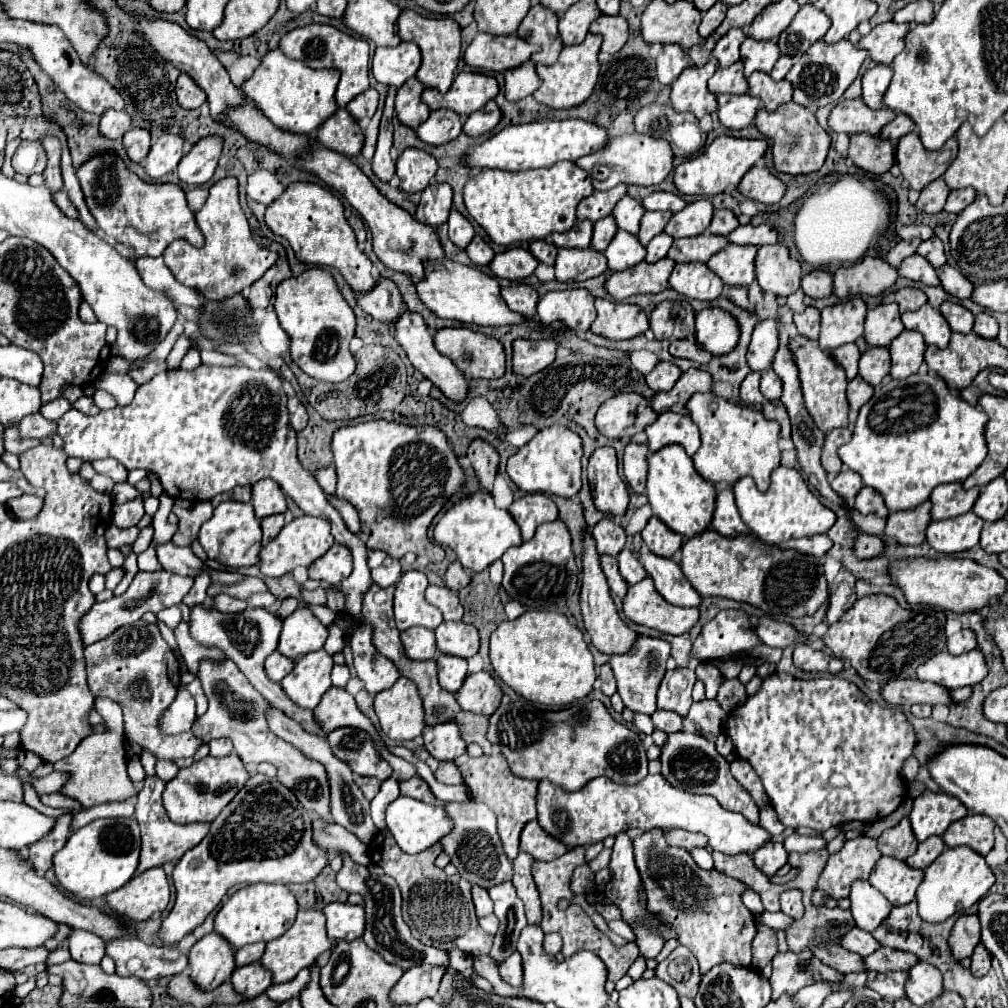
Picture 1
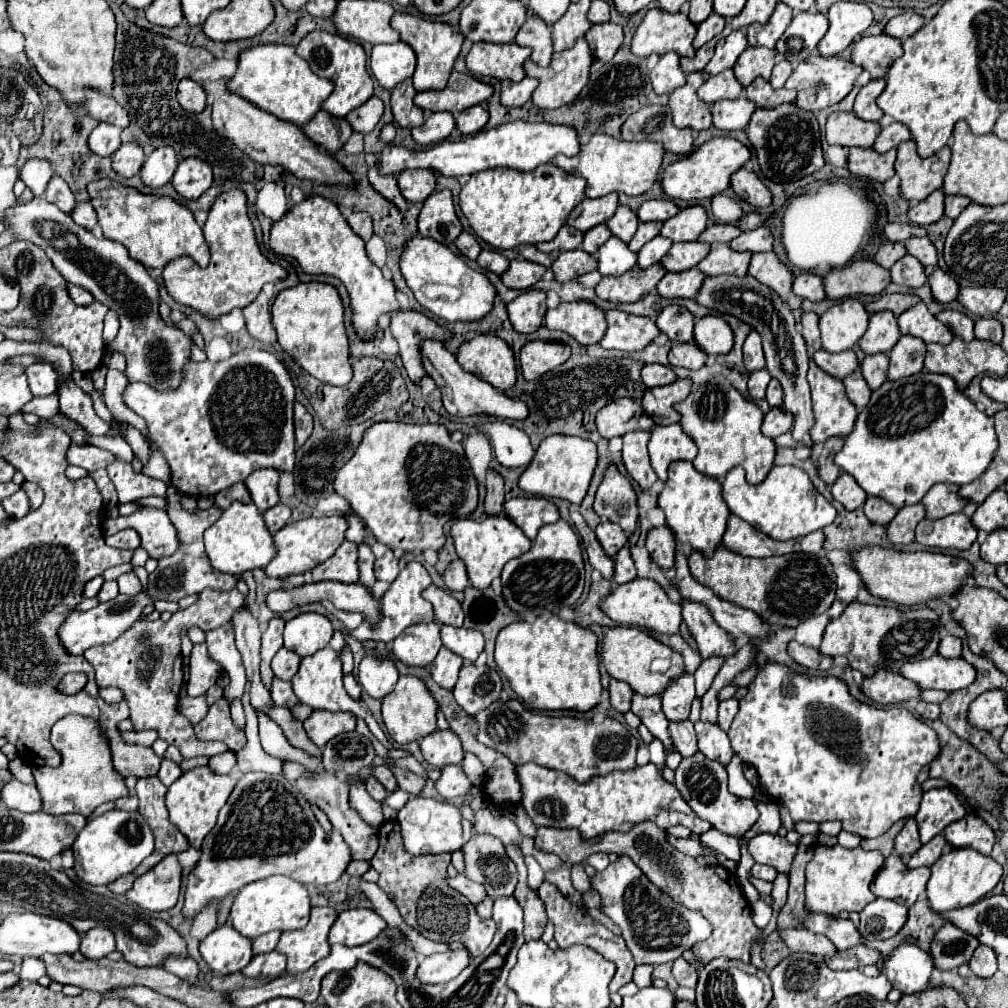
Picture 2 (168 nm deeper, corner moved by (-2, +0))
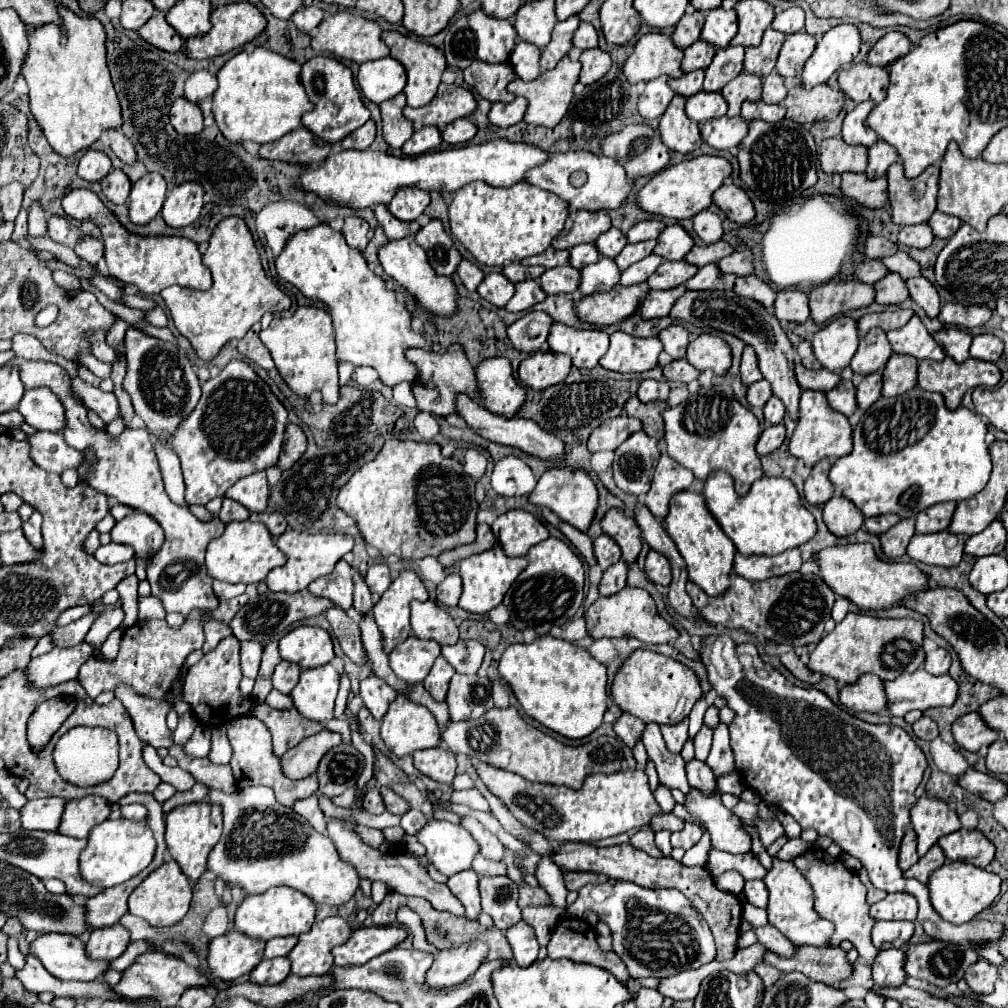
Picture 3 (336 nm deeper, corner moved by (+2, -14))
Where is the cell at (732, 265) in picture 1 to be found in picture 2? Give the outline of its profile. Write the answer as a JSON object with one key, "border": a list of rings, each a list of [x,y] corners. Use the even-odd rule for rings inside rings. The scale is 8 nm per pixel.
{"border":[[[728,244],[712,246],[710,254],[698,264],[698,268],[706,276],[720,276],[720,274],[736,274],[746,276],[750,264],[750,252],[734,252]]]}

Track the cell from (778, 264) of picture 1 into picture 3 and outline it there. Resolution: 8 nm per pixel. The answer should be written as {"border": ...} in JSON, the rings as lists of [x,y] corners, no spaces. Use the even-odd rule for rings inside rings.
{"border":[[[754,274],[744,276],[744,278],[736,278],[734,292],[738,296],[742,296],[742,298],[748,298],[748,300],[754,300],[754,302],[762,304],[768,312],[772,312],[772,304],[776,300],[776,292],[766,282],[756,278]]]}

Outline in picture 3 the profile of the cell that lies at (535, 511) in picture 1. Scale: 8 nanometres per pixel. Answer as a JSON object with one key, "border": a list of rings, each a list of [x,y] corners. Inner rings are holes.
{"border":[[[510,510],[498,516],[492,532],[506,556],[526,556],[532,546],[550,536],[546,526],[526,510]]]}

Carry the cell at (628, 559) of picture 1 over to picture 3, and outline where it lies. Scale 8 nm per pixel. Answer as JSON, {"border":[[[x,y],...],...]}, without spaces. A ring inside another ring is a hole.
{"border":[[[622,560],[616,562],[614,566],[610,566],[608,570],[604,570],[604,576],[598,586],[600,596],[612,596],[612,594],[620,592],[626,586],[626,572],[628,572],[628,568]]]}

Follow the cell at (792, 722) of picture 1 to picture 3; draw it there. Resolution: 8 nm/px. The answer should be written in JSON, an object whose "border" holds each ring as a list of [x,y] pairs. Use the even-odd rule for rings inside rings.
{"border":[[[714,636],[714,638],[704,638],[704,652],[702,652],[702,662],[708,668],[708,678],[714,690],[726,698],[726,706],[734,710],[734,720],[728,726],[730,728],[730,746],[734,752],[734,762],[736,768],[746,782],[748,788],[756,790],[760,798],[764,800],[766,792],[766,804],[768,806],[778,806],[802,826],[802,828],[814,828],[820,836],[828,836],[834,840],[844,852],[850,856],[858,858],[862,866],[866,868],[870,882],[884,892],[906,892],[912,894],[918,900],[918,922],[924,926],[926,934],[930,934],[936,940],[942,942],[966,942],[970,946],[976,944],[988,944],[996,940],[1000,934],[1000,924],[996,922],[986,922],[986,920],[970,920],[962,926],[948,924],[942,920],[928,898],[928,886],[918,882],[918,880],[906,880],[902,876],[902,870],[898,868],[898,848],[902,842],[902,836],[906,828],[910,826],[910,808],[916,802],[914,790],[922,782],[922,774],[928,766],[924,752],[916,746],[916,742],[908,736],[904,728],[898,726],[874,726],[868,722],[858,720],[856,716],[844,712],[836,704],[830,702],[830,698],[808,686],[800,688],[790,684],[788,680],[774,670],[770,664],[764,664],[758,656],[758,666],[754,668],[744,668],[742,660],[736,652],[736,642],[730,636]],[[712,640],[722,640],[724,642],[724,660],[728,662],[728,676],[720,676],[720,672],[712,666],[708,660],[710,652],[710,642]]]}

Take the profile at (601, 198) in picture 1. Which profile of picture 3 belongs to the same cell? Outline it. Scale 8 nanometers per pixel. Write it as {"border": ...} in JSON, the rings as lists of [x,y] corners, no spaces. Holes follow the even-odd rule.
{"border":[[[576,210],[568,216],[564,230],[552,240],[552,246],[558,250],[570,250],[584,242],[596,242],[606,230],[610,230],[610,216],[604,210]]]}

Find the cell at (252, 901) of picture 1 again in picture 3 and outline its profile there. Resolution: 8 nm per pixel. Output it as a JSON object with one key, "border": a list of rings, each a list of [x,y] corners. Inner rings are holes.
{"border":[[[288,886],[270,888],[264,894],[250,894],[244,898],[244,902],[236,910],[234,928],[260,940],[270,940],[276,936],[298,936],[308,932],[308,928],[314,924],[316,918],[316,906],[308,896],[304,896],[298,890],[292,890]]]}

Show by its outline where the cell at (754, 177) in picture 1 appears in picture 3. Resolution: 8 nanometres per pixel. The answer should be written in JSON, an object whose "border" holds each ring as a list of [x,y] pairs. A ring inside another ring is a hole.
{"border":[[[720,186],[714,196],[712,202],[732,220],[738,224],[746,224],[754,218],[754,206],[748,198],[748,194],[740,188],[740,186]]]}

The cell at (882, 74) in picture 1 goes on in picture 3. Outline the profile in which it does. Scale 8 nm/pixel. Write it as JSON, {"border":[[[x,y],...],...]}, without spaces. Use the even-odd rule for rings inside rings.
{"border":[[[860,102],[856,104],[854,110],[846,114],[842,124],[842,140],[846,144],[858,144],[858,146],[870,148],[878,140],[876,132],[872,132],[866,124],[866,116],[872,110],[872,106],[874,106],[872,102]]]}

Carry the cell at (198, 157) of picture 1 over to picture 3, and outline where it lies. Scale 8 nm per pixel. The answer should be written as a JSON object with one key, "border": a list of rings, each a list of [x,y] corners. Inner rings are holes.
{"border":[[[180,184],[176,186],[164,206],[162,206],[162,218],[168,226],[172,228],[182,228],[188,226],[192,222],[198,220],[200,210],[204,206],[204,190],[200,188],[200,184]]]}

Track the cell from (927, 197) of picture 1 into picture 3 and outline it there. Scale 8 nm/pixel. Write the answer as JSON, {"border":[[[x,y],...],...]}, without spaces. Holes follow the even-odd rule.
{"border":[[[916,224],[916,226],[902,226],[898,234],[898,242],[910,248],[928,248],[932,244],[934,236],[932,230],[926,224]]]}

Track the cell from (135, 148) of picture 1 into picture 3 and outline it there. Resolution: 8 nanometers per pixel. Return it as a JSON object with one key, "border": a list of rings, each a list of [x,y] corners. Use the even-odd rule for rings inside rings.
{"border":[[[112,170],[102,182],[102,194],[112,202],[112,204],[124,204],[130,194],[130,180],[122,170]]]}

